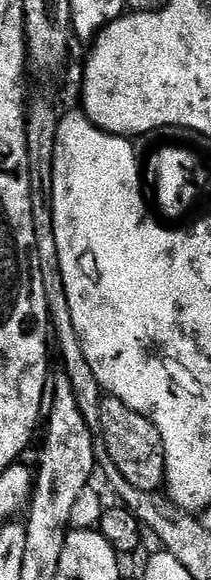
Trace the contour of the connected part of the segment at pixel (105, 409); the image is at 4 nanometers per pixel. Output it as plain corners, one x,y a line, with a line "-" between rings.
105,396
99,405
99,425
97,430
98,433
103,433
101,444
109,452
113,464
117,464
117,472
121,472
121,476
125,476
125,480
129,480
129,484
133,484
133,488
155,492
166,483
167,465
165,464
165,448
161,440
161,432
157,432
154,424
145,416
141,416
141,412
133,412
133,408
129,408
129,404
121,404
121,400

